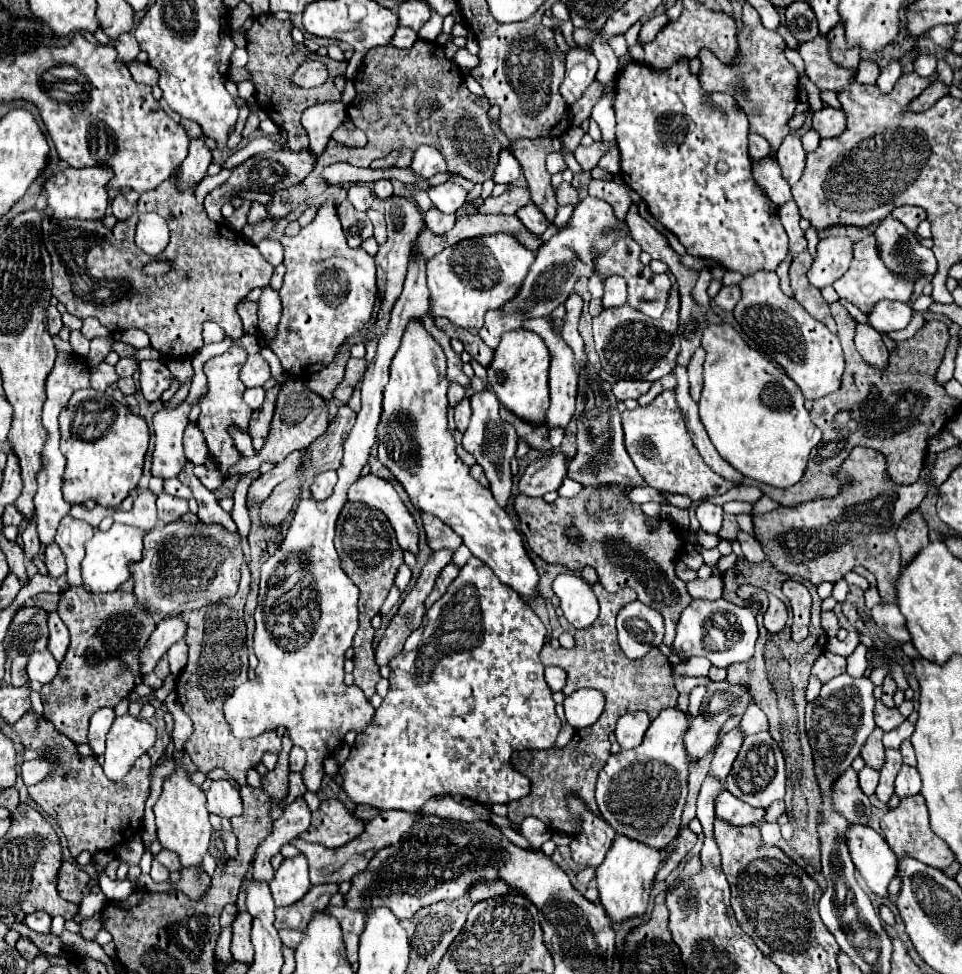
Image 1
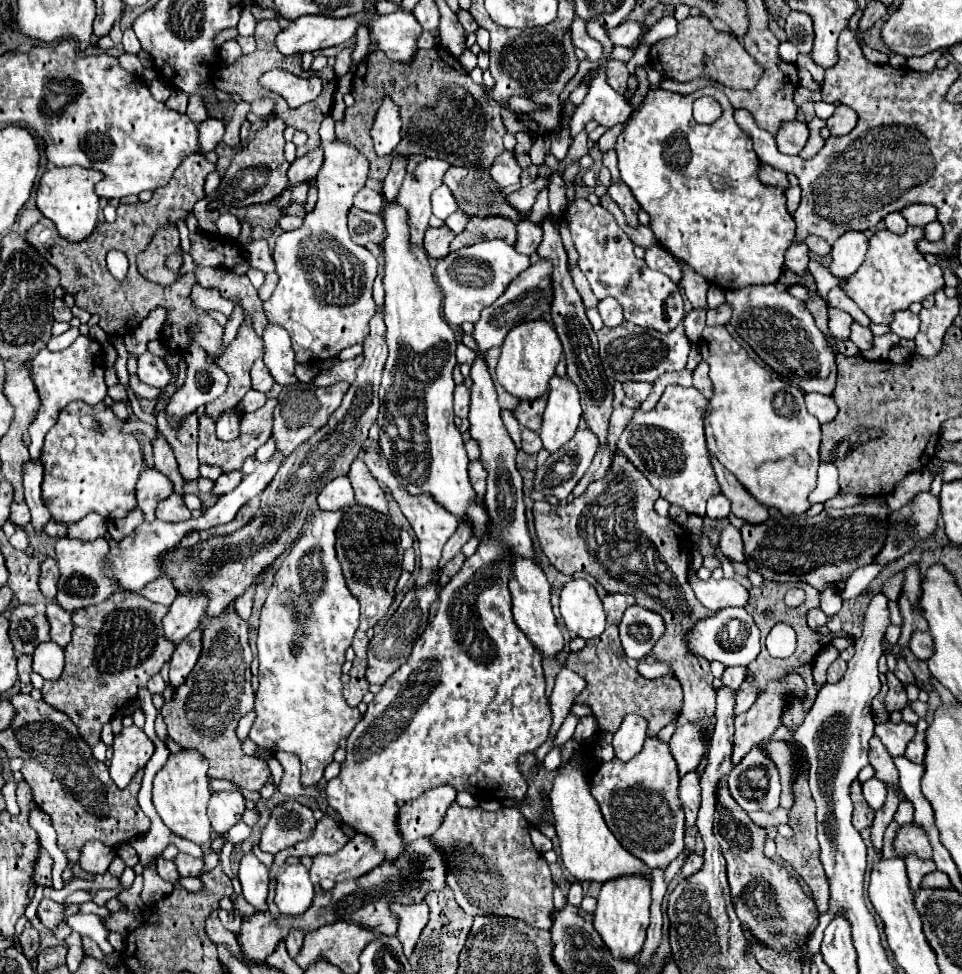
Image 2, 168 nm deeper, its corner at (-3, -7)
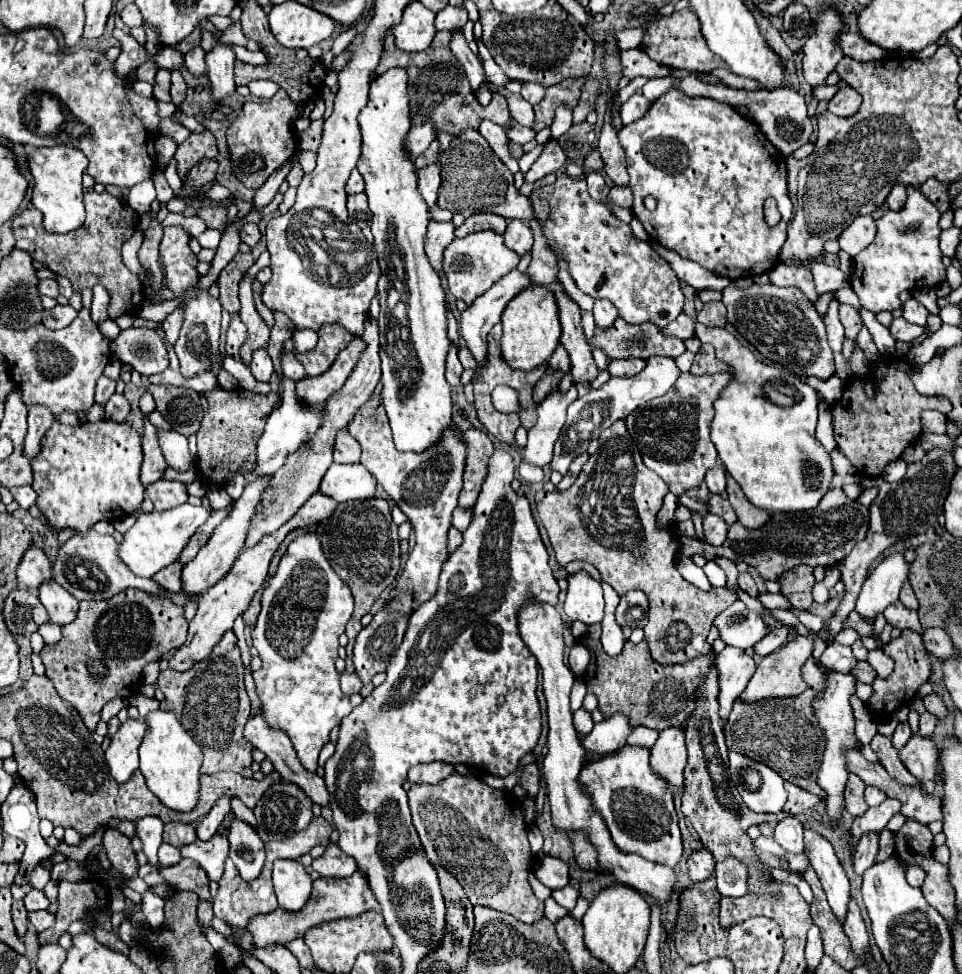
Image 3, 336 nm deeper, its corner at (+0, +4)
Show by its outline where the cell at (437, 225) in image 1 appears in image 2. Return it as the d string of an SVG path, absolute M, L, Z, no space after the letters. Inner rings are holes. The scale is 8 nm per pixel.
M448 226L440 228L428 228L426 238L424 238L424 250L428 252L430 258L444 258L450 254L448 246L454 240L454 232Z

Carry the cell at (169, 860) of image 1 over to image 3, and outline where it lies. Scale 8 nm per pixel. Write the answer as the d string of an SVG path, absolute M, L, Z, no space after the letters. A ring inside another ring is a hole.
M215 835L209 841L195 841L181 847L181 857L197 861L205 869L205 873L209 873L211 881L219 881L225 859L229 857L229 841L223 835Z

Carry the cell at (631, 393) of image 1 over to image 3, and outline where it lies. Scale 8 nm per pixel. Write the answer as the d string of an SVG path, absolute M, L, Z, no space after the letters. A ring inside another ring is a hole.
M617 359L609 363L607 371L613 377L635 377L637 373L641 373L641 369L645 369L643 359Z

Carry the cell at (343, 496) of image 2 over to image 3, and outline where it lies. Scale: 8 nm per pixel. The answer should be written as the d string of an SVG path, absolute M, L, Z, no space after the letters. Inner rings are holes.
M333 463L325 473L319 491L333 501L343 503L351 499L369 499L375 495L377 481L363 465L339 465Z

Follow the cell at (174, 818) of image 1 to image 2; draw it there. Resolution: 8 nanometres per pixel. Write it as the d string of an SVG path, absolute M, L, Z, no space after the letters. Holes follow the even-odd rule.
M180 748L180 752L168 756L166 764L156 772L152 782L152 804L162 822L174 834L200 846L210 842L210 820L206 816L210 800L210 784L206 772L208 772L208 760L198 750Z

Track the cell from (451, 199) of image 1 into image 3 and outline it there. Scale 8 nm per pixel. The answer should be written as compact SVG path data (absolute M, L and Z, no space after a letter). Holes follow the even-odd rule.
M427 165L427 167L417 171L417 175L419 175L419 193L423 195L423 199L427 201L429 207L437 205L437 189L441 185L439 171L441 171L439 165Z

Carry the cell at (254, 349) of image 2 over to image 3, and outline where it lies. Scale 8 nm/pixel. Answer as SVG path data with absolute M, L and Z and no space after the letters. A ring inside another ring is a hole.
M245 275L245 277L241 279L241 283L239 283L239 299L241 299L239 317L241 317L241 321L245 323L245 327L249 329L247 339L245 339L245 345L241 345L241 349L239 349L239 357L241 357L241 361L243 361L245 365L251 363L251 353L253 353L255 349L267 347L269 335L271 335L271 329L263 323L263 319L261 319L259 313L255 311L251 283L253 283L253 277L247 277L247 275Z

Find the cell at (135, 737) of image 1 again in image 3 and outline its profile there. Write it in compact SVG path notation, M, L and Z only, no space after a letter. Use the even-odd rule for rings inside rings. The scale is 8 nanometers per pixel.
M127 719L119 731L111 737L111 745L105 751L105 761L117 783L125 783L133 771L139 769L137 749L145 737L145 725L139 719Z

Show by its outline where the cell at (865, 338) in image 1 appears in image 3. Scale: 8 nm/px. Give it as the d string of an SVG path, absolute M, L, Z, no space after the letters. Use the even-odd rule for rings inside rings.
M841 305L839 307L839 315L841 315L841 323L845 327L845 335L855 341L859 331L861 331L861 327L863 327L859 311L855 307L851 307L851 305Z

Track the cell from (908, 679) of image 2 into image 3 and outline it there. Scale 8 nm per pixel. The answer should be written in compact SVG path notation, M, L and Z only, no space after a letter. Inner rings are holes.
M907 629L901 633L901 637L893 639L889 645L883 647L883 651L895 661L895 669L891 673L891 677L887 679L875 679L873 681L873 697L867 703L867 709L877 717L887 717L891 715L899 705L905 705L911 701L911 697L915 695L915 691L919 689L919 685L923 685L929 675L931 675L931 661L929 661L929 653L925 651L923 643L921 643L921 635L913 629Z

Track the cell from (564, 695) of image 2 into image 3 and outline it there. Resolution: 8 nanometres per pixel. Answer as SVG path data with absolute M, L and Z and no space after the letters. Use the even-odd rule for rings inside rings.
M575 645L575 647L571 649L571 655L569 655L569 669L571 669L571 673L573 673L577 679L583 677L585 669L587 669L587 665L589 665L589 659L591 659L591 655L589 655L587 647Z

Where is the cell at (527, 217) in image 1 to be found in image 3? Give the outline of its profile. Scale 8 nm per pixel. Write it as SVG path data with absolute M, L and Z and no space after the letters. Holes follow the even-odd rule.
M517 219L509 221L503 237L505 237L505 245L519 255L525 255L533 247L533 231L527 221L517 221Z

